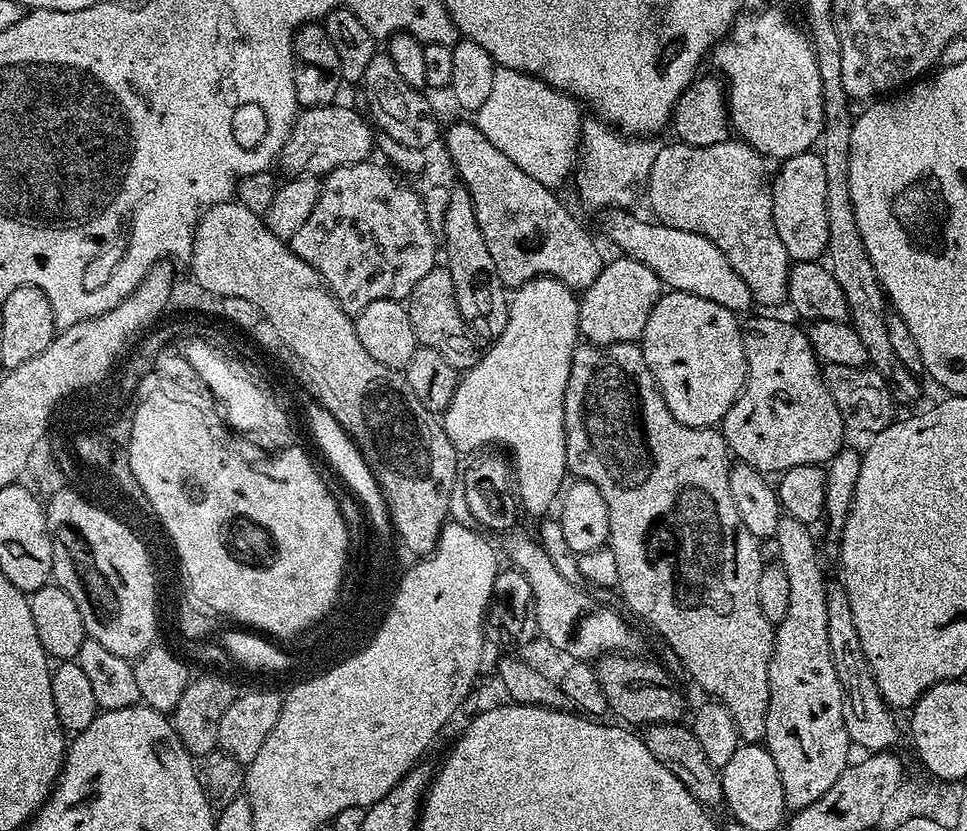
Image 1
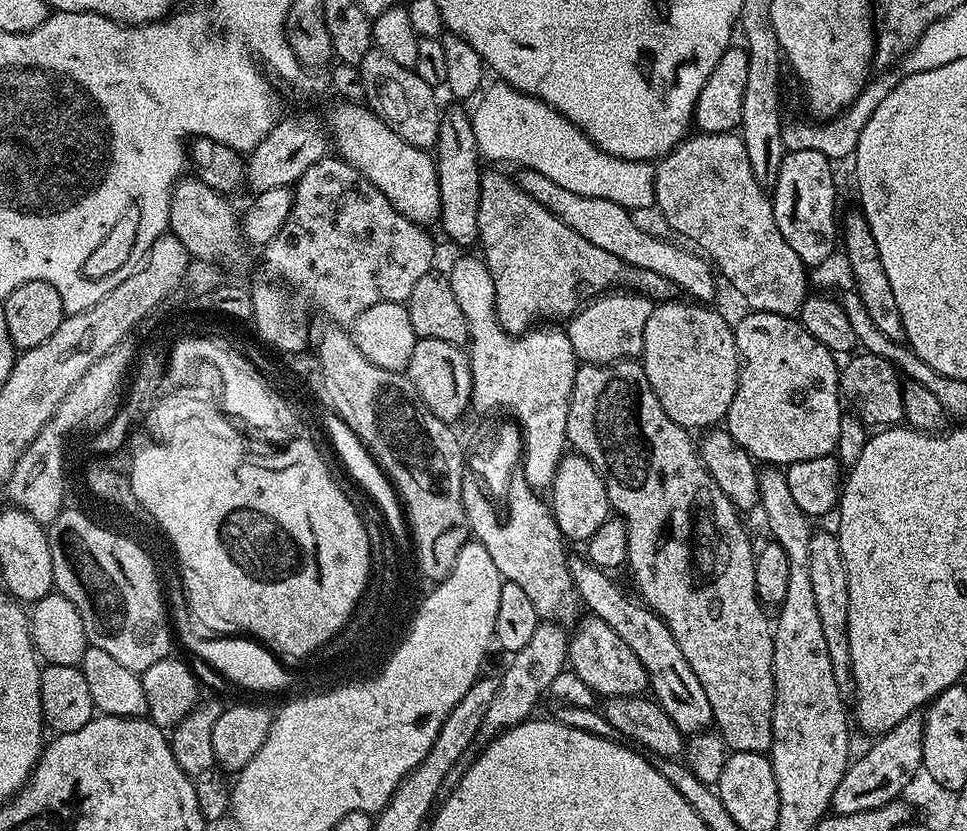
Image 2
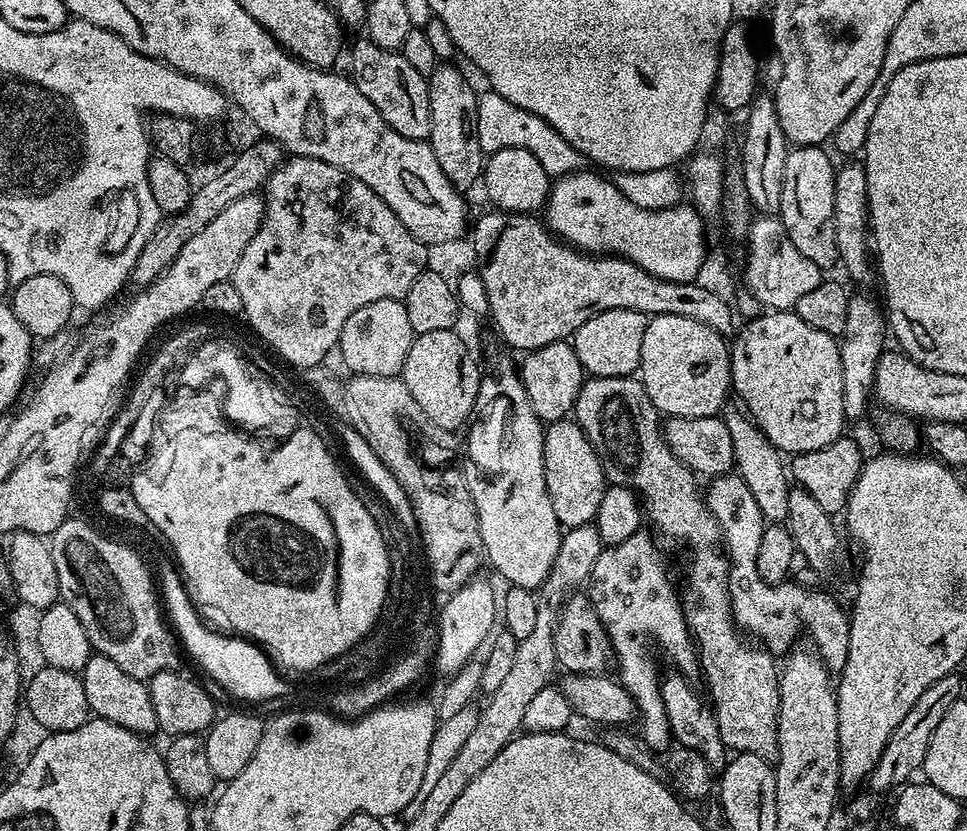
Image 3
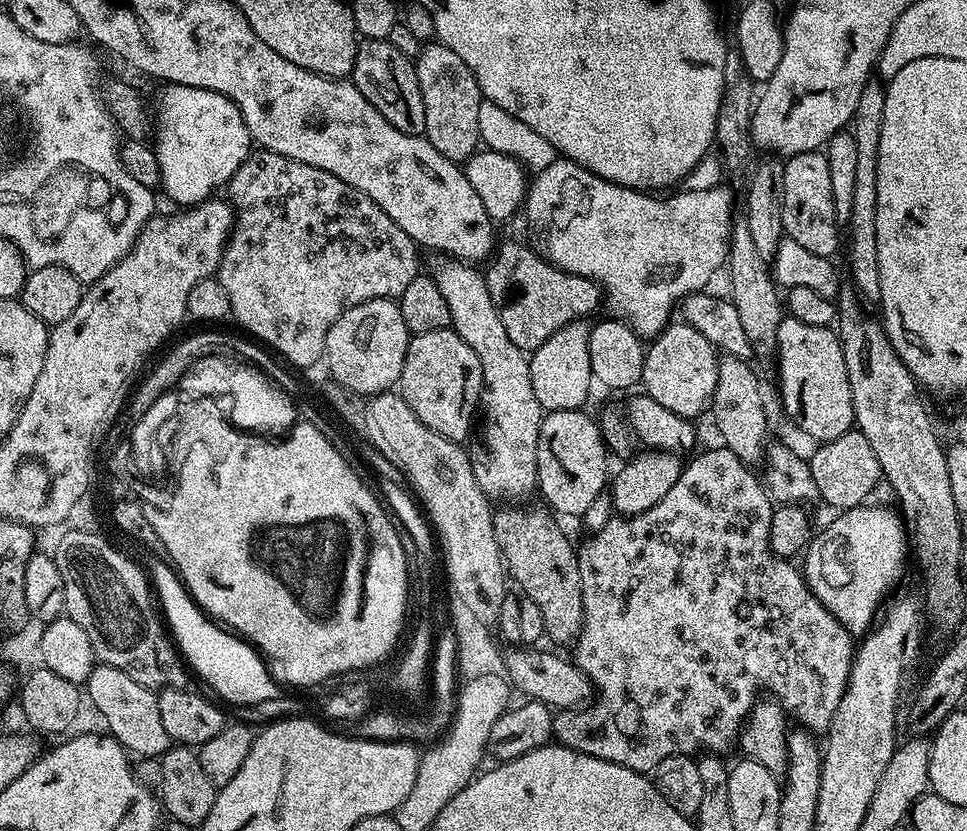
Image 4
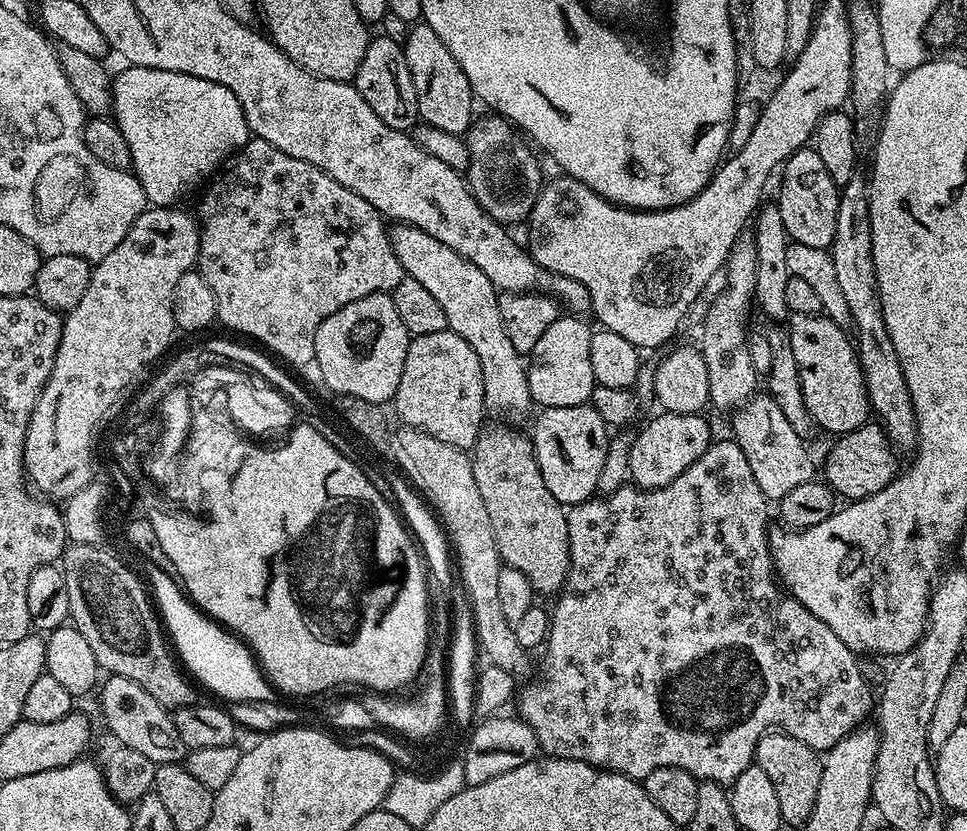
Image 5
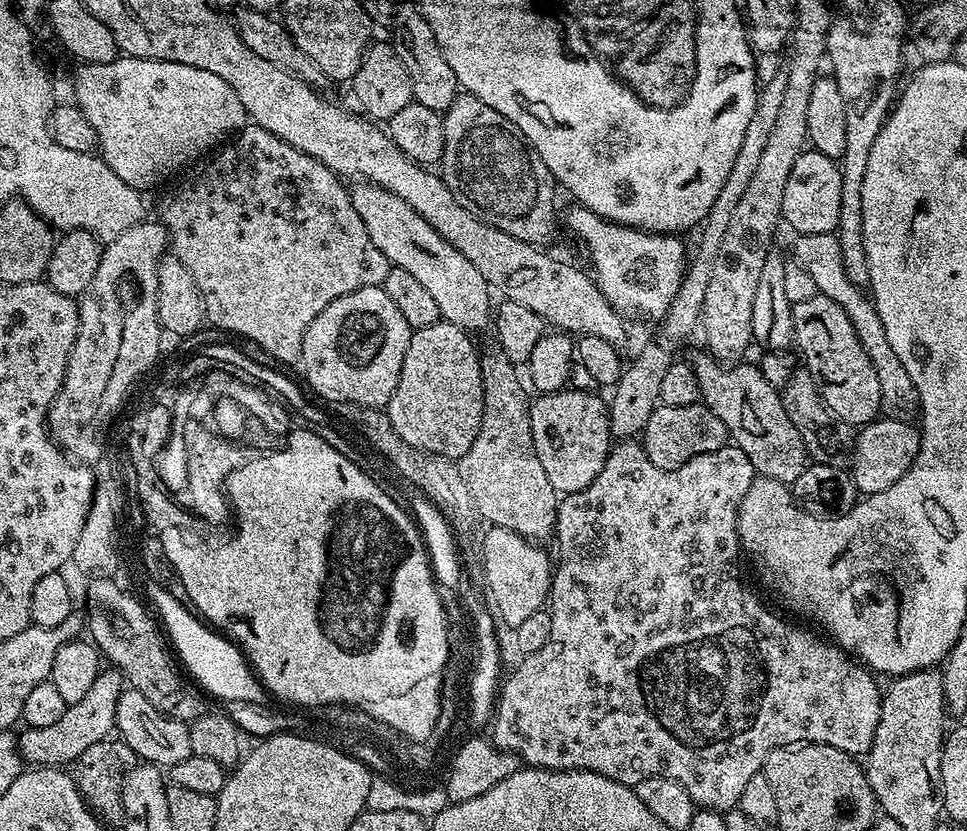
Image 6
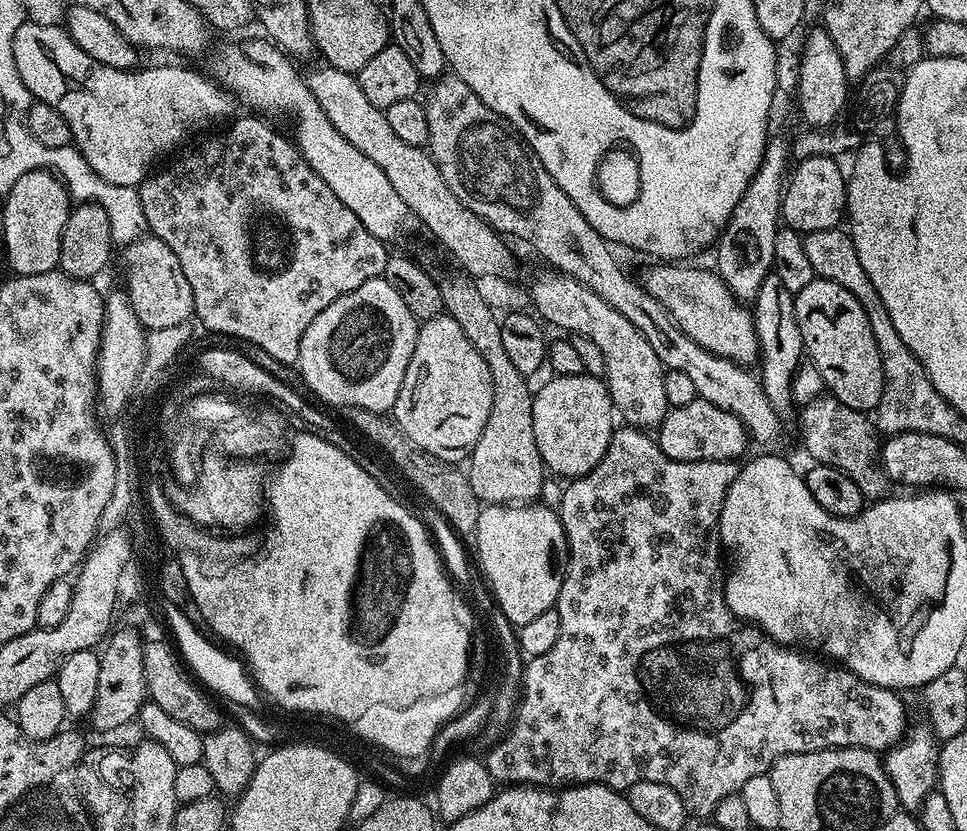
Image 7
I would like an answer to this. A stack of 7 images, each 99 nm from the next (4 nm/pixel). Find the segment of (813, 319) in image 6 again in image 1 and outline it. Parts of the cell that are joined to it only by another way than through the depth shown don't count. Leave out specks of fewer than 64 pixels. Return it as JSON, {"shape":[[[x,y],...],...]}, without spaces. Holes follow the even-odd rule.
{"shape":[[[752,316],[743,321],[744,357],[748,363],[748,377],[744,389],[738,394],[734,406],[724,415],[722,431],[729,453],[739,463],[749,464],[765,474],[779,474],[794,466],[807,464],[827,465],[845,447],[846,429],[838,406],[830,398],[824,381],[821,361],[810,346],[807,331],[795,328],[788,320],[776,316]]]}

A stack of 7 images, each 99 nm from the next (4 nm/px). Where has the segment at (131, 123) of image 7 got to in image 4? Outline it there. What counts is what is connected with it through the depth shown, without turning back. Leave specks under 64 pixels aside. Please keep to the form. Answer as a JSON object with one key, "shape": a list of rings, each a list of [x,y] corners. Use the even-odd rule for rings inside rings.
{"shape":[[[169,84],[161,87],[160,97],[154,103],[154,147],[160,167],[160,188],[176,206],[195,206],[204,203],[232,180],[232,175],[254,151],[254,141],[238,106],[230,98],[214,90],[198,86]]]}

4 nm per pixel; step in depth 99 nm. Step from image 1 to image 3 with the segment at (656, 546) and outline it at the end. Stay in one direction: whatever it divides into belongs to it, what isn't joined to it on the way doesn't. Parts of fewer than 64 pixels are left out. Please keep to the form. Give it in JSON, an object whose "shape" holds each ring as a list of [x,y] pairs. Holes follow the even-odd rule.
{"shape":[[[635,375],[618,378],[593,376],[585,379],[580,387],[574,419],[586,434],[586,438],[590,438],[590,446],[594,446],[598,454],[607,483],[623,484],[625,488],[632,489],[642,501],[643,515],[652,519],[654,527],[661,528],[666,535],[673,536],[676,540],[685,540],[688,543],[688,573],[684,576],[684,588],[682,584],[682,591],[679,593],[680,603],[700,655],[699,667],[704,667],[704,676],[712,687],[710,698],[716,713],[718,734],[722,734],[724,747],[736,754],[745,752],[769,762],[775,761],[778,756],[780,717],[780,677],[777,661],[776,664],[772,661],[775,660],[773,653],[761,650],[755,643],[745,639],[732,619],[732,603],[728,593],[728,557],[724,551],[720,527],[714,514],[708,509],[705,493],[696,485],[697,474],[671,452],[665,439],[661,413],[656,411],[654,402],[650,402],[650,394],[646,394],[644,384]]]}

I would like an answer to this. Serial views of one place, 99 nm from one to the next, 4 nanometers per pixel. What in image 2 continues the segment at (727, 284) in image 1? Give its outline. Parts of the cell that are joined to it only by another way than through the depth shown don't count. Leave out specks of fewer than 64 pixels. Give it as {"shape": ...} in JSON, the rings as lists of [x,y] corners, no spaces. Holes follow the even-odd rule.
{"shape":[[[523,169],[519,173],[518,183],[534,202],[542,202],[550,214],[557,216],[570,230],[578,230],[586,242],[594,242],[601,250],[610,250],[614,258],[622,258],[635,268],[642,270],[654,270],[654,274],[662,274],[662,278],[670,278],[681,293],[689,292],[691,299],[696,302],[712,302],[716,299],[718,276],[713,265],[699,251],[685,246],[683,243],[671,244],[660,236],[651,236],[643,232],[636,225],[637,217],[628,209],[618,206],[618,202],[606,202],[606,198],[586,198],[574,194],[574,190],[562,190],[558,182],[550,182],[544,174],[538,174],[538,170]],[[688,247],[688,248],[683,248]],[[692,251],[692,252],[691,252]]]}

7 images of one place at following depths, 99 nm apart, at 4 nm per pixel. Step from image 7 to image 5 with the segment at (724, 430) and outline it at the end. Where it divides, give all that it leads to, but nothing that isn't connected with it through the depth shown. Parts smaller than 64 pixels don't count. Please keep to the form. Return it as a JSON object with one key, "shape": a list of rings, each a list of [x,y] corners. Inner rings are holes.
{"shape":[[[661,411],[640,433],[631,437],[632,445],[629,452],[629,474],[631,483],[637,488],[661,488],[678,474],[682,474],[714,442],[712,428],[708,425],[707,415],[678,414],[677,412]]]}

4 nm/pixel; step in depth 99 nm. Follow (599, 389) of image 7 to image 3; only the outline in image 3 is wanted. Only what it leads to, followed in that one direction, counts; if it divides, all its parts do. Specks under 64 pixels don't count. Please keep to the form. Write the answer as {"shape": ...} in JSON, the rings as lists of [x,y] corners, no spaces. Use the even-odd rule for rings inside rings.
{"shape":[[[575,419],[554,420],[545,427],[544,465],[546,490],[550,494],[550,502],[554,502],[558,522],[565,529],[593,523],[602,502],[606,477],[594,446],[590,446],[590,438],[586,438]]]}

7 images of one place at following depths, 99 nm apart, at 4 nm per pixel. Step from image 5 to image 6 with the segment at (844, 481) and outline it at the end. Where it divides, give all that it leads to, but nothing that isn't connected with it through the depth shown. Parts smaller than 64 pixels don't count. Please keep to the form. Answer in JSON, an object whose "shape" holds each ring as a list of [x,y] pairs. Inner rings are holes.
{"shape":[[[877,418],[859,429],[850,452],[850,471],[857,493],[881,492],[894,486],[894,482],[906,474],[918,454],[921,438],[919,427],[908,423],[912,422],[904,418]]]}

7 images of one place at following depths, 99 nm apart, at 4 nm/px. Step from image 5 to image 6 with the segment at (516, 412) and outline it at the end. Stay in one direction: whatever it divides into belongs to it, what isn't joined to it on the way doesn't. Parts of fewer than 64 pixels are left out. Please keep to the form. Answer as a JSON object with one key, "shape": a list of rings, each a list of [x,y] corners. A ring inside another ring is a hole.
{"shape":[[[360,182],[357,185],[357,188],[351,189],[354,210],[358,210],[363,224],[366,225],[366,230],[370,234],[370,242],[374,242],[374,246],[378,246],[382,254],[386,254],[389,265],[407,270],[433,296],[441,317],[447,323],[458,326],[469,334],[477,334],[476,332],[482,331],[487,324],[489,327],[494,320],[493,293],[488,287],[486,278],[482,278],[480,271],[475,268],[474,262],[470,262],[470,258],[466,258],[462,250],[454,250],[454,246],[450,246],[450,242],[446,242],[442,234],[438,234],[438,230],[434,230],[434,226],[426,222],[426,218],[422,218],[406,202],[402,202],[402,198],[390,194],[390,190],[367,182]]]}

